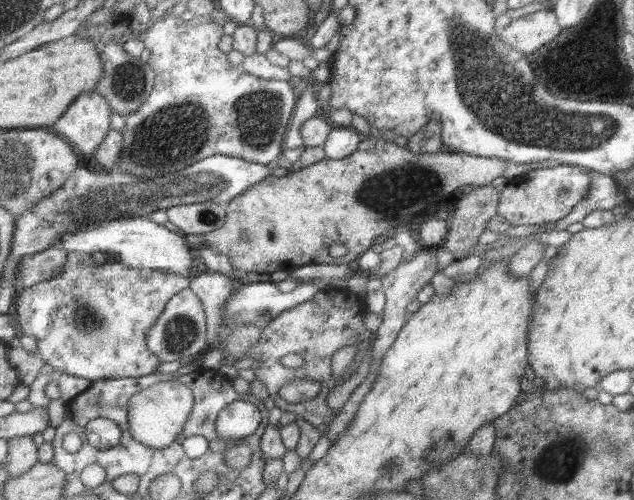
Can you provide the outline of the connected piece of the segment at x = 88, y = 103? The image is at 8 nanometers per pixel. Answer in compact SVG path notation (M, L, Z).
M84 91L76 99L76 102L70 105L66 113L62 115L62 119L58 120L53 127L58 135L75 146L78 152L91 156L96 153L96 149L102 145L103 139L106 139L106 135L112 129L112 112L113 107L105 95L98 91Z

